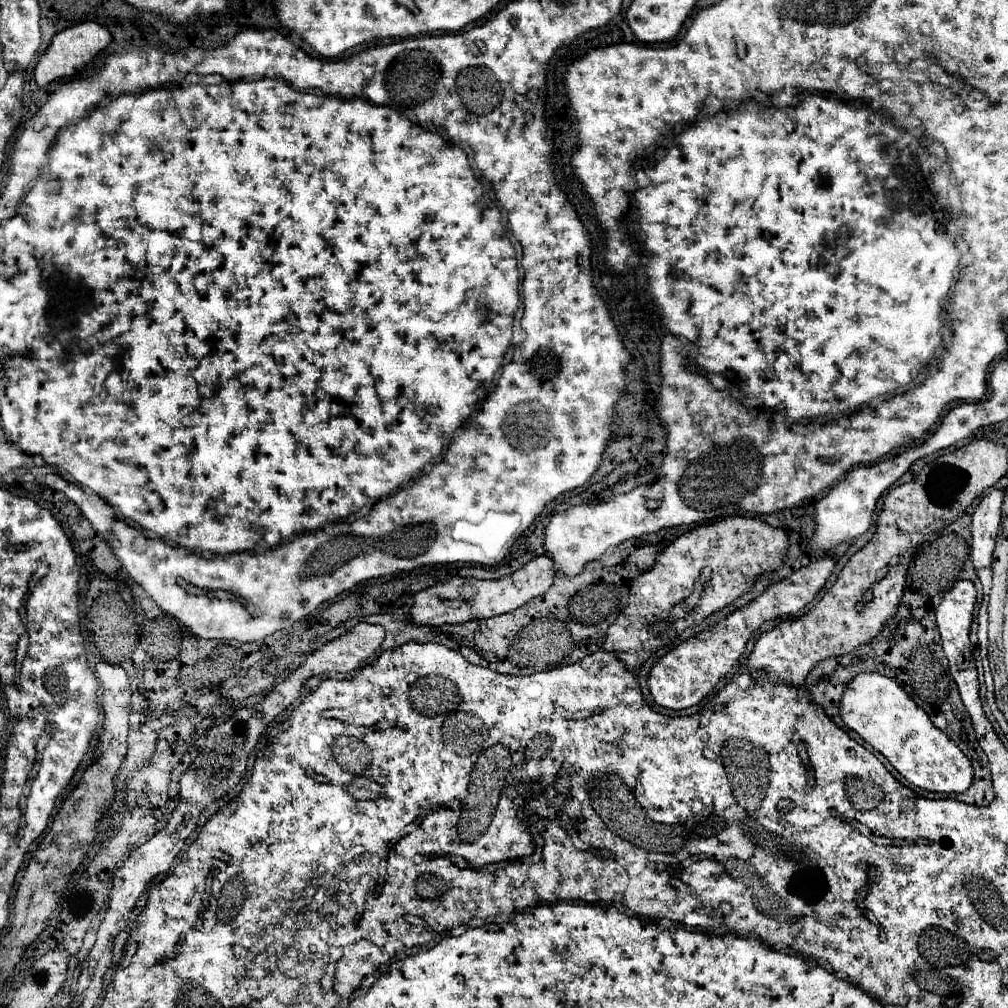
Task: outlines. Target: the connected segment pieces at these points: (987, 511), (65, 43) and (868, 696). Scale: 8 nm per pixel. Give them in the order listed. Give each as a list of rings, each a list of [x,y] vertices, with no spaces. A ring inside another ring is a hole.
[[[991,489],[975,507],[971,515],[971,561],[979,573],[981,583],[985,585],[983,591],[983,603],[981,611],[985,609],[989,585],[991,585],[991,563],[993,563],[993,549],[995,549],[995,537],[999,533],[1001,523],[1001,503],[1003,503],[1005,491],[1003,489]]]
[[[79,23],[73,25],[69,29],[63,29],[61,33],[57,33],[51,41],[51,45],[47,47],[47,51],[41,55],[37,67],[35,67],[35,81],[39,87],[49,85],[51,81],[63,79],[63,77],[71,77],[79,71],[83,71],[109,43],[111,43],[111,33],[101,27],[99,23]]]
[[[881,673],[857,675],[843,693],[841,717],[849,729],[857,731],[873,749],[877,749],[905,779],[909,779],[911,785],[925,791],[937,791],[937,793],[947,793],[947,795],[963,793],[969,789],[973,779],[971,779],[971,761],[967,759],[967,755],[941,729],[937,729],[931,723],[929,715],[893,679]]]

